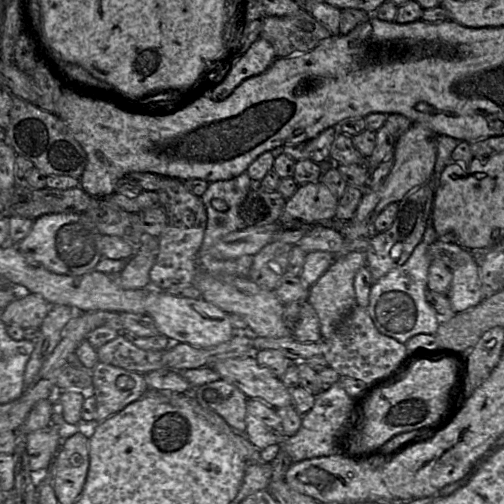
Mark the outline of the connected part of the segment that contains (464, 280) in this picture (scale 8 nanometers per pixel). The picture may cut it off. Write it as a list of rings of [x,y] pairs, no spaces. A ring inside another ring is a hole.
[[[471,253],[471,260],[452,270],[452,281],[448,298],[452,310],[459,313],[478,305],[485,297],[484,287],[479,279],[479,264]]]

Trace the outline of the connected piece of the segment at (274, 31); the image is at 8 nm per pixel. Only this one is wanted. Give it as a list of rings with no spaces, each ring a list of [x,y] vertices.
[[[299,10],[287,16],[267,16],[260,36],[273,45],[277,57],[286,57],[310,51],[330,35],[308,11]]]

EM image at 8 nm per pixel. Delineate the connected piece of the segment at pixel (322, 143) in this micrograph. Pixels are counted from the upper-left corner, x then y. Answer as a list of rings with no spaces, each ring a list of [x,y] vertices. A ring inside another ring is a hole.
[[[338,126],[326,128],[313,138],[284,145],[284,153],[295,161],[311,159],[317,163],[326,162],[330,159],[331,146],[338,132]]]

